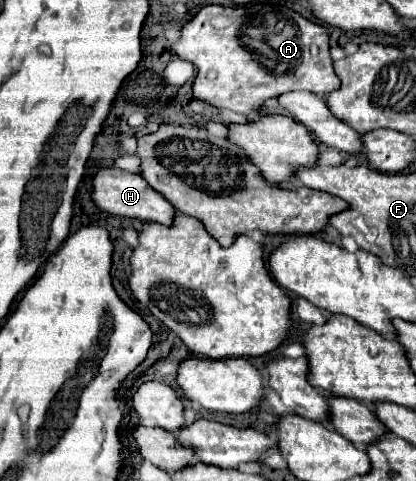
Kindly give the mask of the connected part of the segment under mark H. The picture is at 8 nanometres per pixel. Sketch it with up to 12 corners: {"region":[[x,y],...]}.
{"region":[[97,171],[93,201],[107,213],[173,225],[177,209],[141,175]]}

